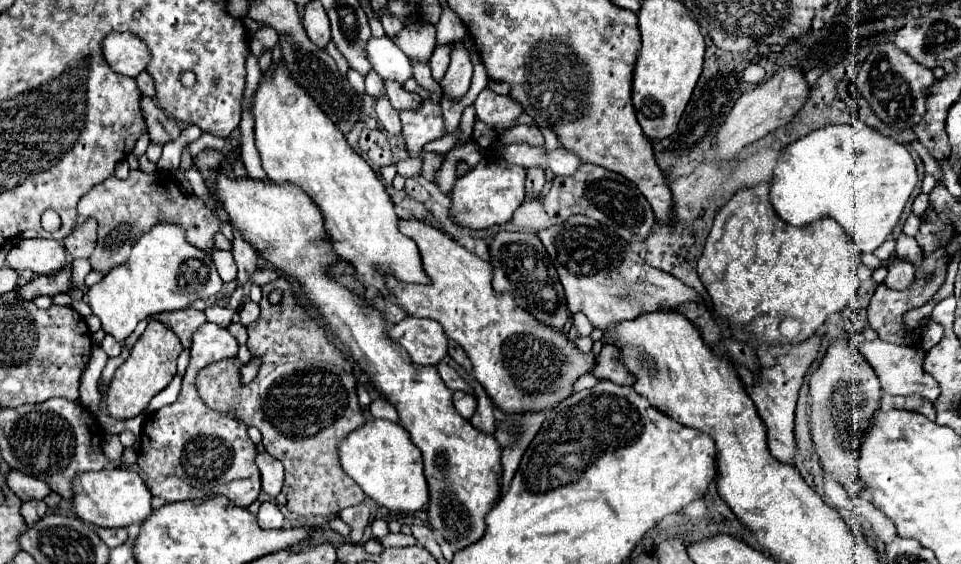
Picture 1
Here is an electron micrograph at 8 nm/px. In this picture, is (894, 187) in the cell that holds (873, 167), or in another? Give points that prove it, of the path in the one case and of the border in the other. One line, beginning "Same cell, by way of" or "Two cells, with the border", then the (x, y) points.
Same cell, by way of (880, 189)

